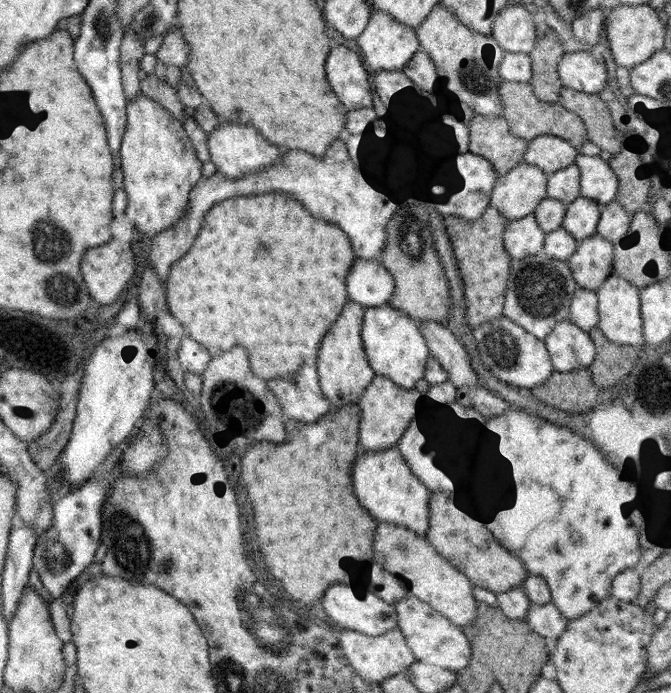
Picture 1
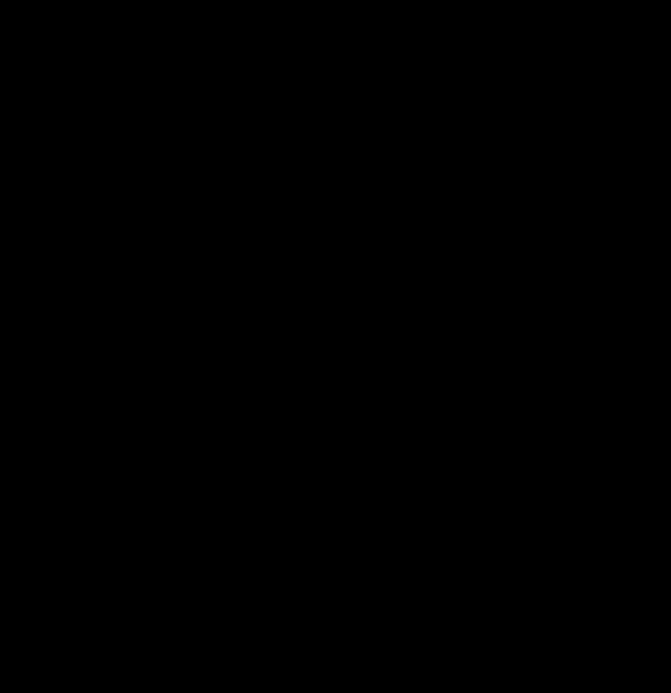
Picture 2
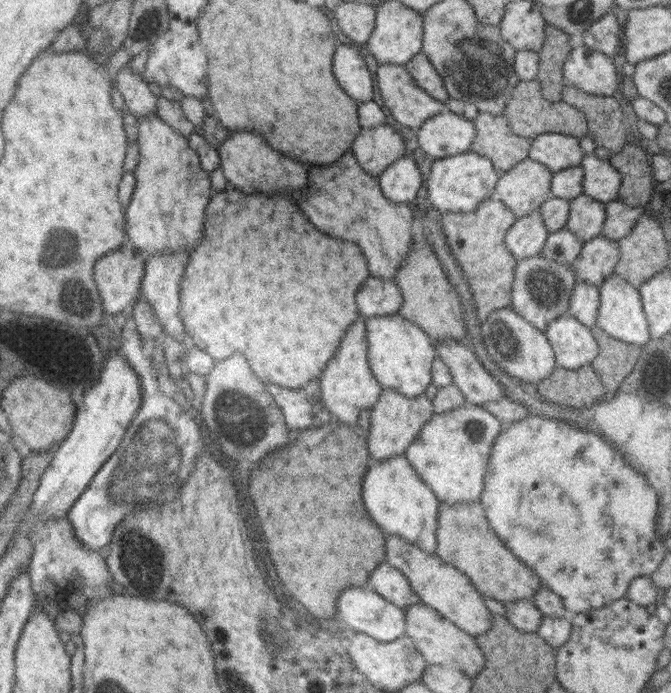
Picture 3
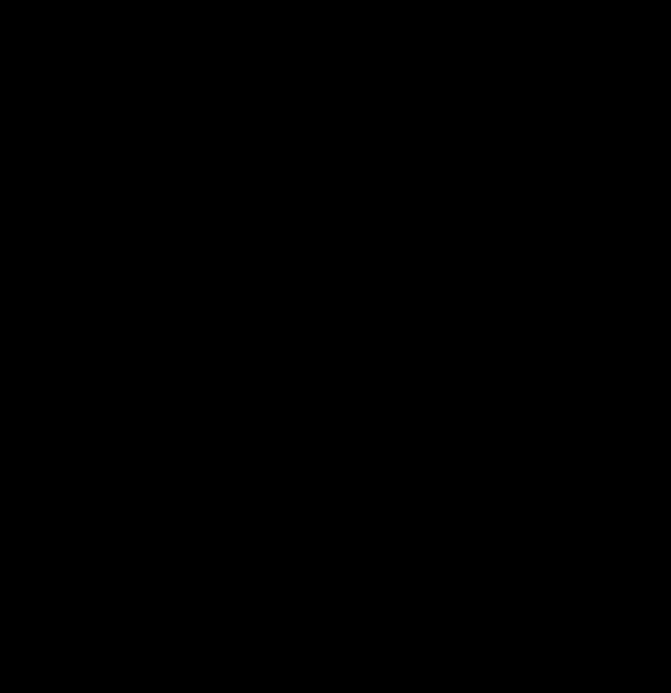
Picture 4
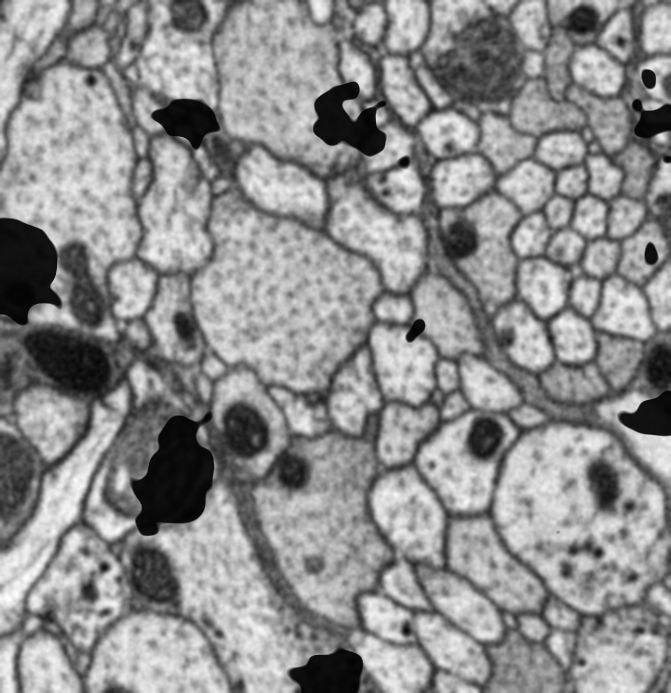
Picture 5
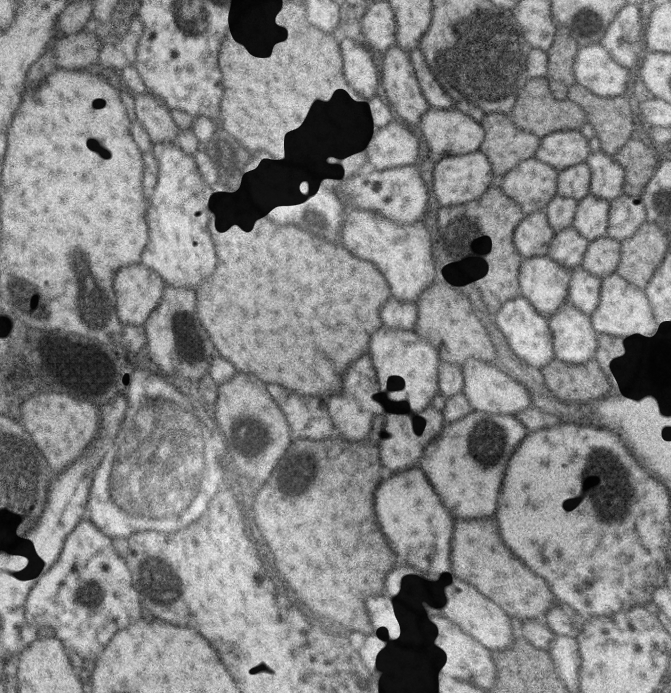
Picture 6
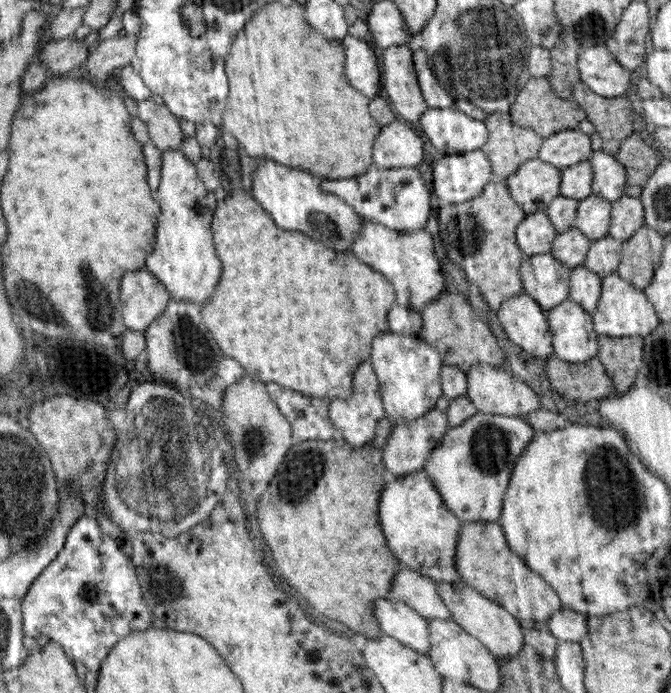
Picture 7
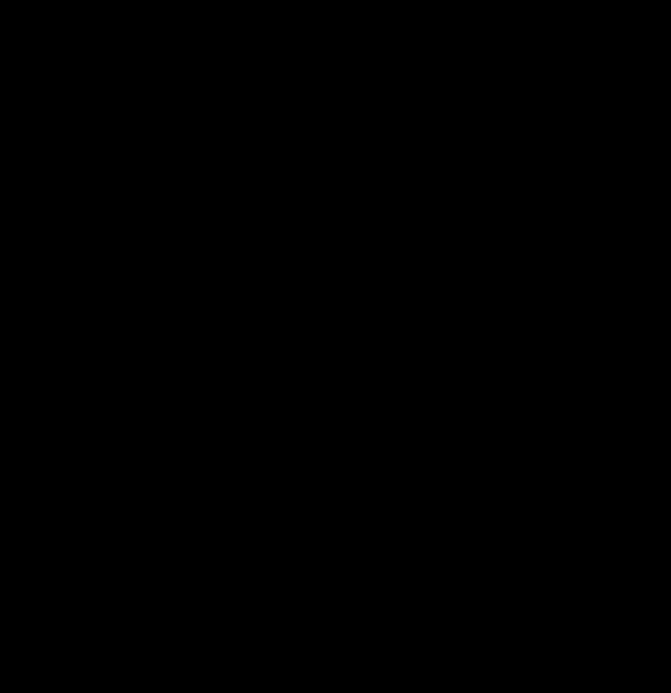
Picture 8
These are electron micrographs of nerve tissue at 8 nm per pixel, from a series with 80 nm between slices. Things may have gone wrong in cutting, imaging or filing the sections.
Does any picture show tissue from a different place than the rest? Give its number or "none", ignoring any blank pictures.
none

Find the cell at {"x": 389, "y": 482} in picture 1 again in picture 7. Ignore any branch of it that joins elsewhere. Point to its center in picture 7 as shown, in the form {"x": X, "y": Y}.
{"x": 424, "y": 534}

